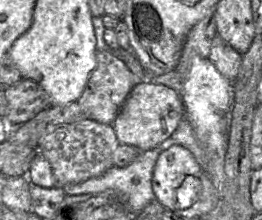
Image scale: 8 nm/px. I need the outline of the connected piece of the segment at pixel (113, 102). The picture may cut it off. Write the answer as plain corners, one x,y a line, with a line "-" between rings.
97,50
96,67
77,103
87,119
112,125
135,86
135,79
126,64
108,51

